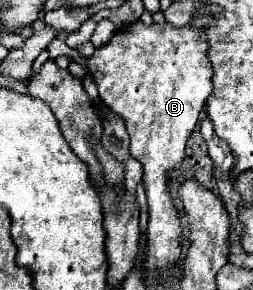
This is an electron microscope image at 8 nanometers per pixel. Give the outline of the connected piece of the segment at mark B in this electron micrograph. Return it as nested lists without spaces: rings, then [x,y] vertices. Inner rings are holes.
[[[141,20],[119,28],[113,38],[95,50],[95,54],[89,58],[87,68],[95,78],[95,84],[99,86],[99,98],[123,118],[129,134],[129,152],[131,156],[141,162],[143,166],[143,186],[145,196],[149,204],[149,220],[147,220],[147,246],[143,252],[143,272],[167,272],[173,268],[181,256],[181,218],[173,204],[173,198],[169,194],[169,172],[183,160],[185,156],[185,144],[199,122],[199,114],[205,108],[205,102],[209,94],[213,92],[211,86],[211,62],[207,58],[207,38],[205,32],[193,26],[175,28],[171,24],[151,24],[145,26]]]

